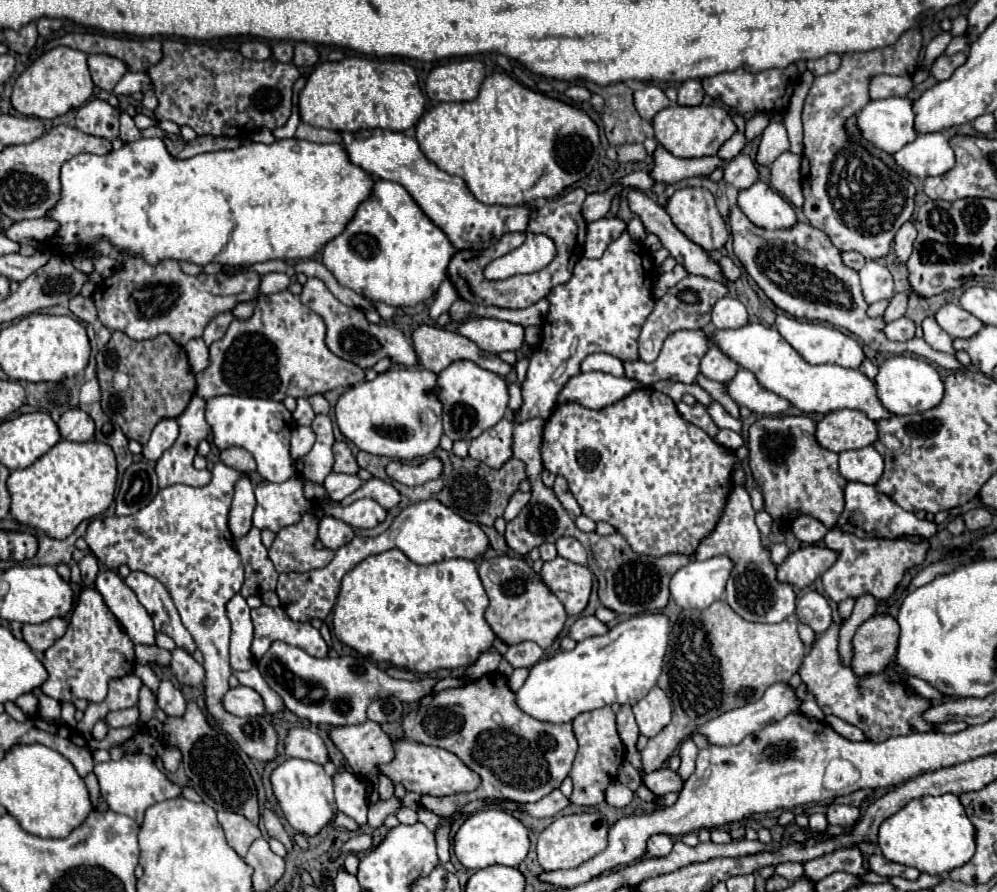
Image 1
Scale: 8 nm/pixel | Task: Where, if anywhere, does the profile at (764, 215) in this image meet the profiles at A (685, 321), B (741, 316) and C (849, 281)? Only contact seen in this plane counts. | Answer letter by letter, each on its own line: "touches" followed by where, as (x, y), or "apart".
A: apart
B: apart
C: touches (759, 226)

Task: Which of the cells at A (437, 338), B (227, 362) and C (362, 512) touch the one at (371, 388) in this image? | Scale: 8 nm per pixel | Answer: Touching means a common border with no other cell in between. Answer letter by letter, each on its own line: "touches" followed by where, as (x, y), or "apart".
A: touches (428, 369)
B: touches (352, 385)
C: apart

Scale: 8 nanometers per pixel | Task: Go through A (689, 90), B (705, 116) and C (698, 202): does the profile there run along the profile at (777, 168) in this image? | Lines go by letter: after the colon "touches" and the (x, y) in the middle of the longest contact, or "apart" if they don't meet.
A: apart
B: apart
C: apart

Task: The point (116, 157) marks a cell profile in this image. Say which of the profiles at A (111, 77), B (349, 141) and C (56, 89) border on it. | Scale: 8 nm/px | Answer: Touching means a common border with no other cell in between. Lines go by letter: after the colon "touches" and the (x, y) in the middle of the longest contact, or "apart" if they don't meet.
A: apart
B: touches (354, 163)
C: apart

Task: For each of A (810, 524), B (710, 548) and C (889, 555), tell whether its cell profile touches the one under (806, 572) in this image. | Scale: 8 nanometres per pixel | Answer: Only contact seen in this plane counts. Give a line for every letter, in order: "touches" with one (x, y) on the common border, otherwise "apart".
A: touches (812, 543)
B: touches (784, 581)
C: touches (835, 560)

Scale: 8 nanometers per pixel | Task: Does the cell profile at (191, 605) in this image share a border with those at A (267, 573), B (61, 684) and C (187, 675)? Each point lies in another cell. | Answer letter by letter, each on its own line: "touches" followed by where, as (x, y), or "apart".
A: touches (241, 563)
B: touches (95, 557)
C: touches (203, 676)

